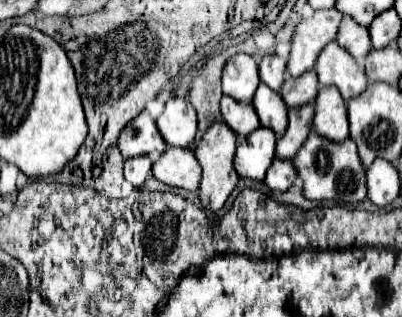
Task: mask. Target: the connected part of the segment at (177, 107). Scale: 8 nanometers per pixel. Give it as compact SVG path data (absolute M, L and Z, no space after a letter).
M171 98L155 124L167 146L187 148L197 132L197 114L193 106L189 106L189 100Z

